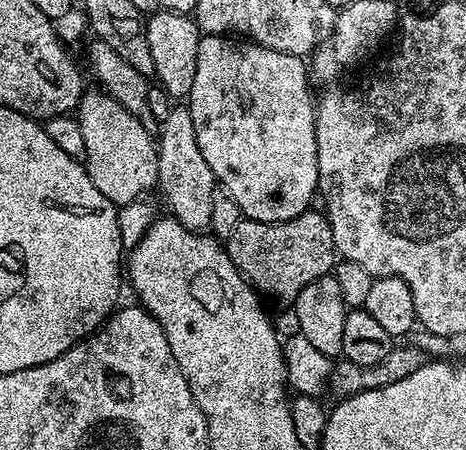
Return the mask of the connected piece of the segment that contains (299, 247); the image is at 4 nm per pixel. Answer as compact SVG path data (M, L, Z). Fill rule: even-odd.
M309 208L301 216L284 222L258 222L243 218L225 239L227 254L251 283L255 293L268 303L280 302L283 308L297 300L298 293L311 281L330 275L337 261L337 251L326 213Z

